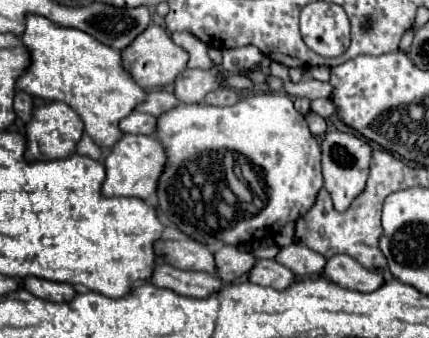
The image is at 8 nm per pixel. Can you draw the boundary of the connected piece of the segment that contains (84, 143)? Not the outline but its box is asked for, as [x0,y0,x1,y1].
[76,135,100,161]

